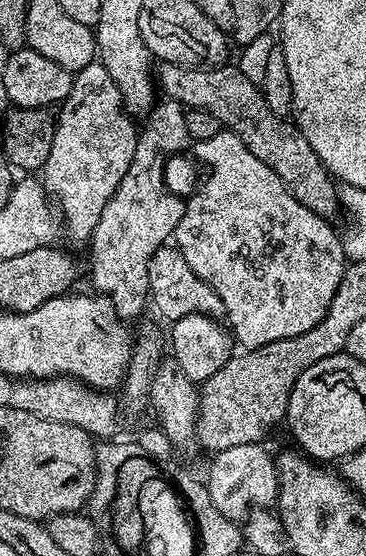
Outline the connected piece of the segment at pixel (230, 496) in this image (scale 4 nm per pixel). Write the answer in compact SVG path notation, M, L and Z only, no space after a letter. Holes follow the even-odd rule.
M259 444L226 447L215 454L212 466L206 471L210 498L218 510L232 521L239 522L249 516L253 506L272 507L276 504L278 479L273 454L260 454ZM242 517L242 518L240 518Z

